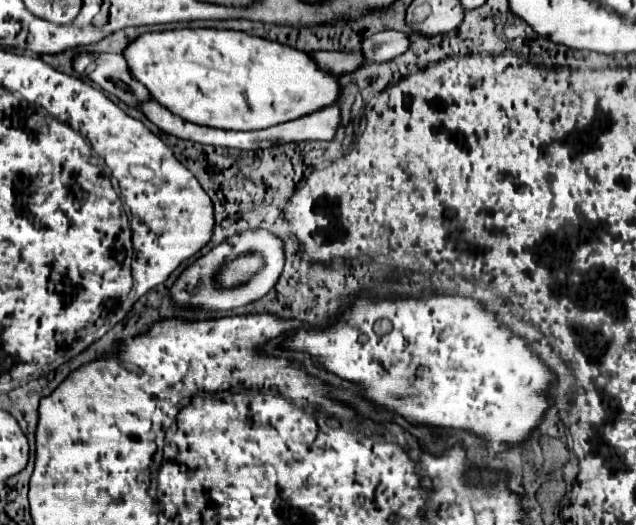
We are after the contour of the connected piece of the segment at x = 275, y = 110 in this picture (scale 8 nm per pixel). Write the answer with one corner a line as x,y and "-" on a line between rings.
182,28
146,32
132,40
124,48
122,56
128,60
128,70
132,76
136,76
136,80
140,80
140,84
152,92
152,100
164,104
164,108
182,120
192,120
194,124
222,130
260,130
296,120
324,106
332,106
340,92
336,76
322,72
304,52
236,30

